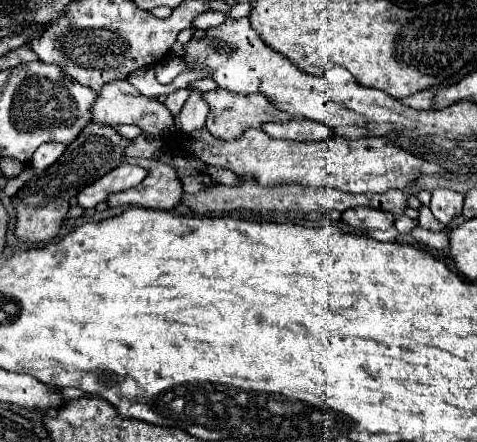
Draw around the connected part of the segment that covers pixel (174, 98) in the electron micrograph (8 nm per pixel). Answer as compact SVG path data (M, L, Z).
M176 89L174 93L170 93L168 95L168 99L166 99L166 107L174 113L174 115L178 115L178 111L182 109L182 105L184 105L184 101L188 99L188 95L190 95L190 91L188 89Z

